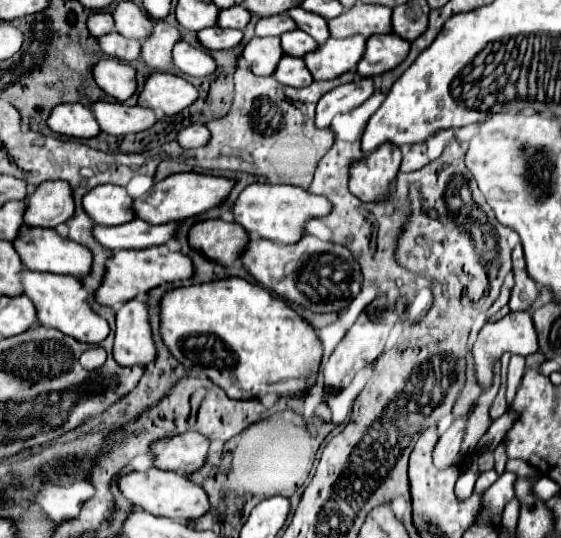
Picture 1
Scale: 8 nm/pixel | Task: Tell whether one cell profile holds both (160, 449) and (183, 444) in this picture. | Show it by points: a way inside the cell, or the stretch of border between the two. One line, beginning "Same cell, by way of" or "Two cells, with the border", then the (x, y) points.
Same cell, by way of (172, 447)

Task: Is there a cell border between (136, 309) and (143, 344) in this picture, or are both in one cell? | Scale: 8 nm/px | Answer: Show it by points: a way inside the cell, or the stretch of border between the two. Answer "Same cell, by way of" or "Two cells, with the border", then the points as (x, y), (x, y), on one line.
Same cell, by way of (139, 327)

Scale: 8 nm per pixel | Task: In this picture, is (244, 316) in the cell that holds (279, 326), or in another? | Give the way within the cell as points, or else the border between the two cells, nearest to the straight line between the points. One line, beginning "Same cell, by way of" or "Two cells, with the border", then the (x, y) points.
Same cell, by way of (264, 323)

